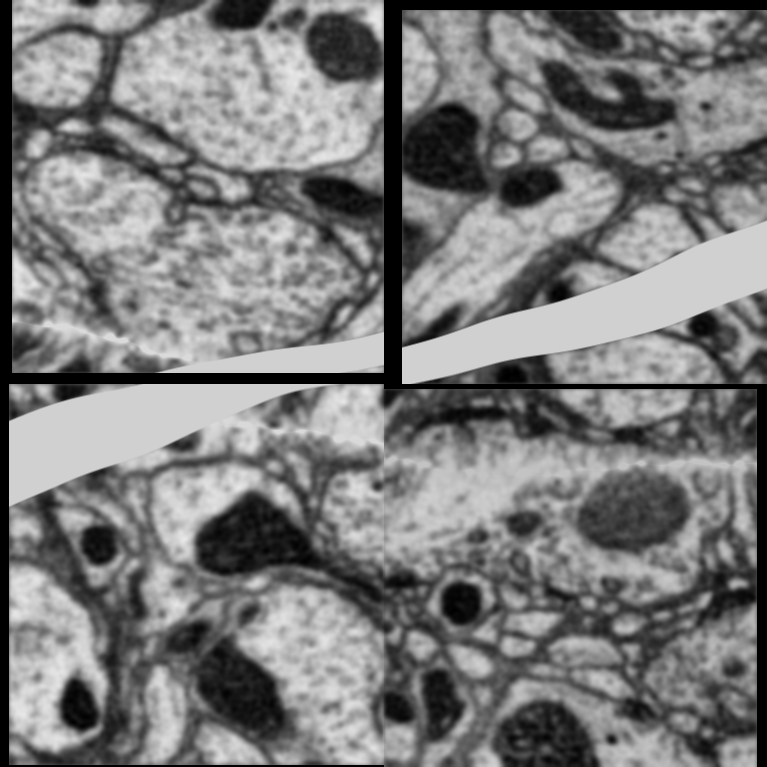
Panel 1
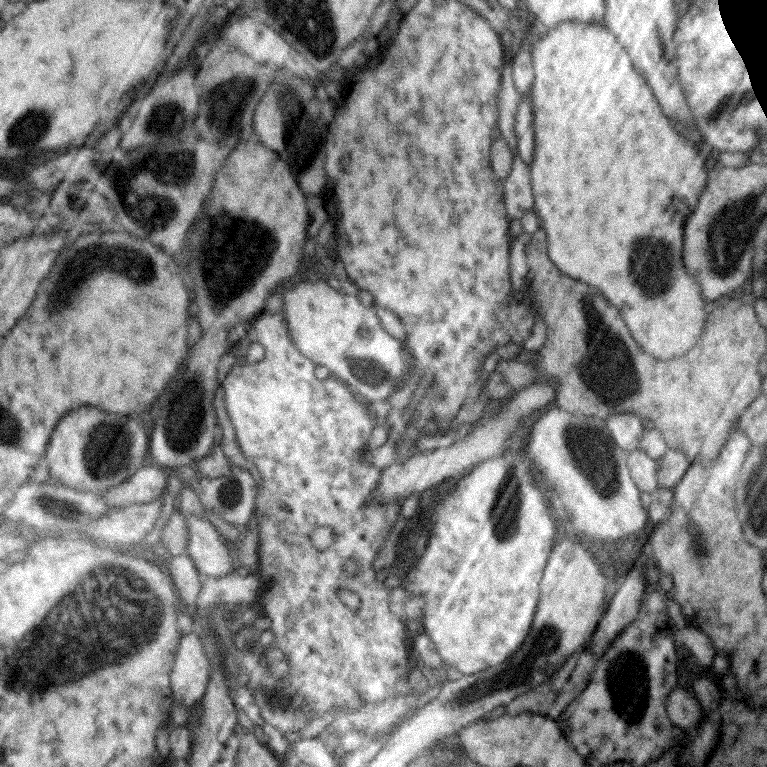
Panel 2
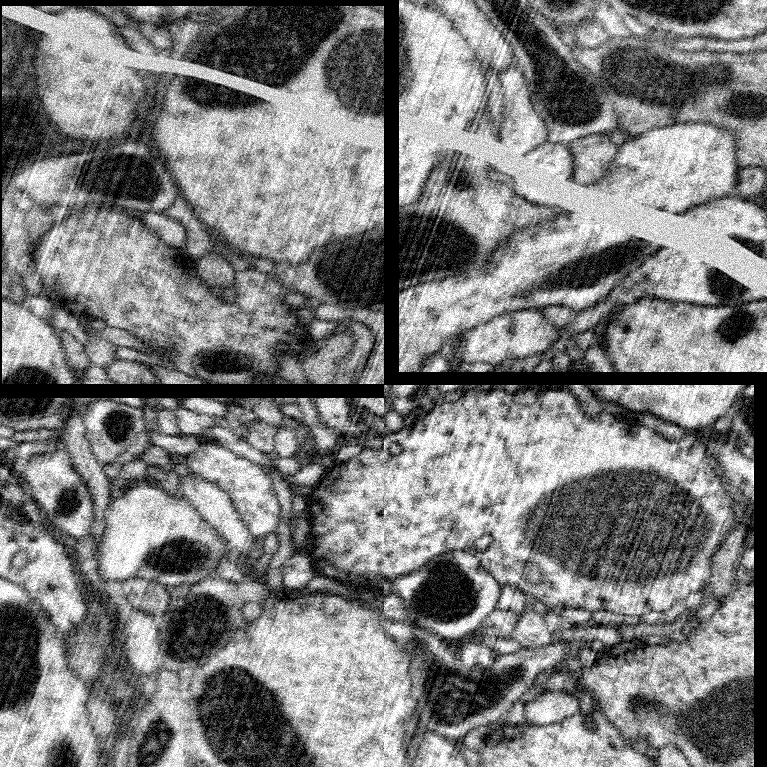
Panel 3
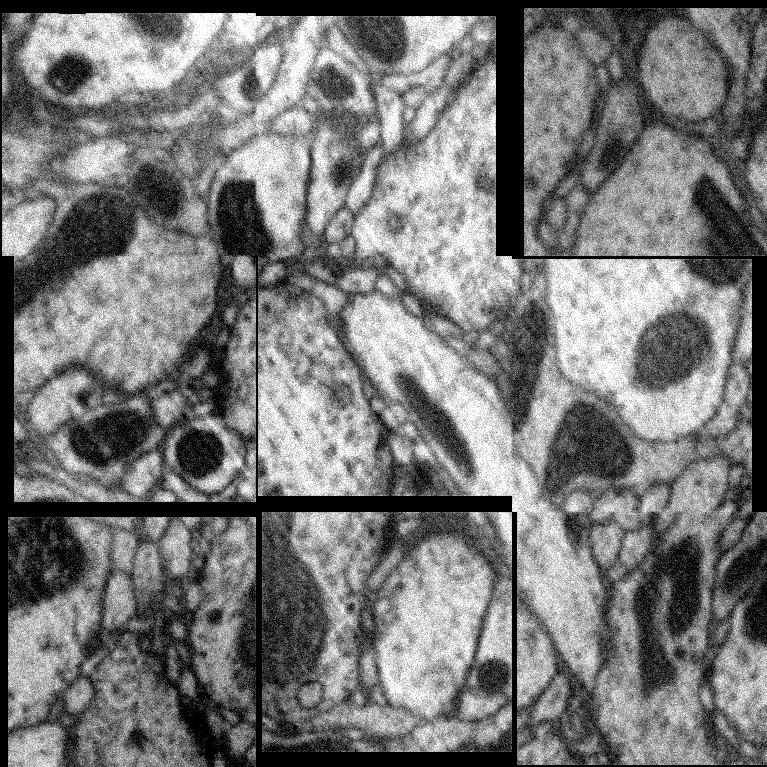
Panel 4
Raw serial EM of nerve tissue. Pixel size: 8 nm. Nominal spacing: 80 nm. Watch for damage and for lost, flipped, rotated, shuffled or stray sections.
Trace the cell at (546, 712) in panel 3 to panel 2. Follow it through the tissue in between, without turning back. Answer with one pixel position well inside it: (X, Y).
(188, 679)

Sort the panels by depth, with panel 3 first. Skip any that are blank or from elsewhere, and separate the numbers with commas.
3, 4, 1, 2

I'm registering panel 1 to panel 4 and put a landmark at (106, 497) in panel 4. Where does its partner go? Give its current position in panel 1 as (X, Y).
(505, 698)

